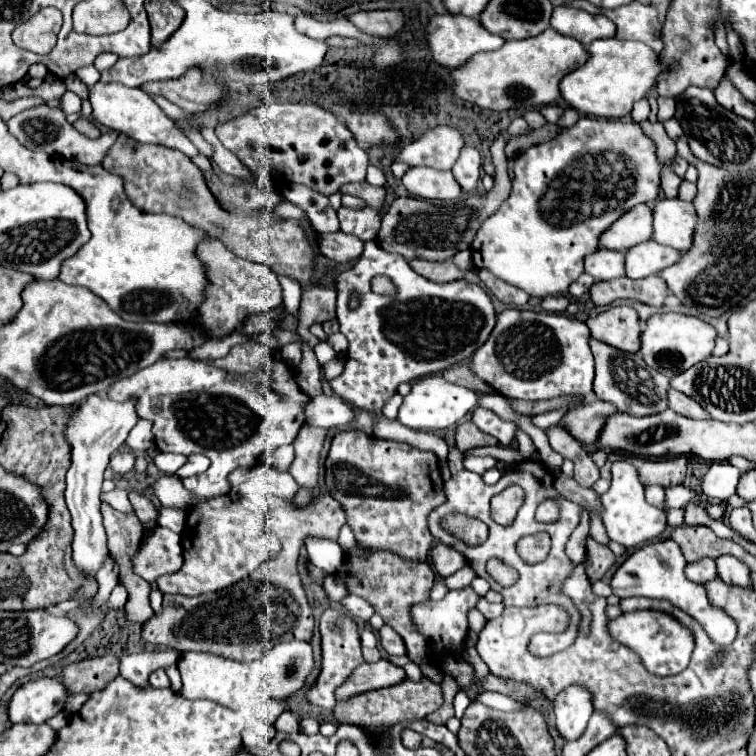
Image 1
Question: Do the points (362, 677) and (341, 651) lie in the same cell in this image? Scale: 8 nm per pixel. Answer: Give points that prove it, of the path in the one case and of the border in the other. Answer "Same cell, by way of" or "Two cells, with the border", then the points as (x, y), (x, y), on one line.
Two cells, with the border (337, 701), (335, 696), (336, 689), (343, 685), (346, 679), (354, 672), (354, 669), (364, 662)

